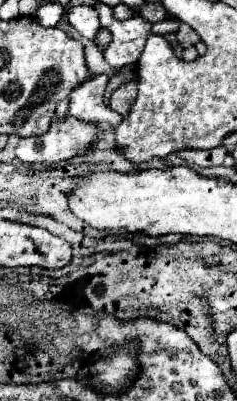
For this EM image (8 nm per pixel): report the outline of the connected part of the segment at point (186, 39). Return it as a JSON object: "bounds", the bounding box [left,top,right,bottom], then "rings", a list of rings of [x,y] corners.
{"bounds":[175,24,199,48],"rings":[[[181,24],[181,26],[179,26],[179,30],[175,32],[175,36],[177,36],[177,42],[179,42],[183,48],[195,46],[195,42],[199,40],[197,32],[193,32],[193,28],[191,28],[191,26],[187,26],[187,24]]]}

